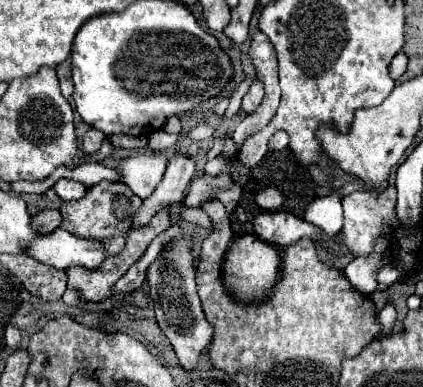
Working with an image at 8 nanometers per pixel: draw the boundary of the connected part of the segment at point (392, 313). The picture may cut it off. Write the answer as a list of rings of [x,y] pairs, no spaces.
[[[386,299],[384,309],[378,313],[378,323],[380,323],[382,331],[380,331],[380,335],[376,335],[376,339],[380,339],[380,337],[392,333],[394,321],[396,321],[396,307],[394,307],[394,301],[392,301],[392,299]]]

